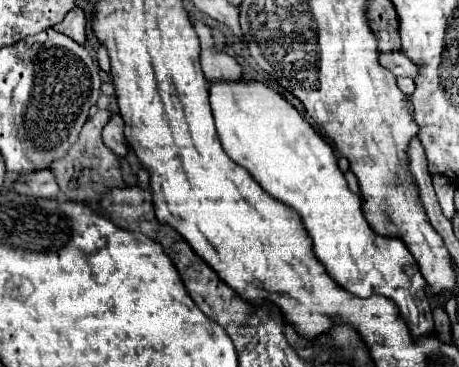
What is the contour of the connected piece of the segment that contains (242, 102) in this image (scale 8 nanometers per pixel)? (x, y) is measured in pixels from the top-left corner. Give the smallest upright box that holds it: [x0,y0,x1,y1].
[209,81,435,337]

